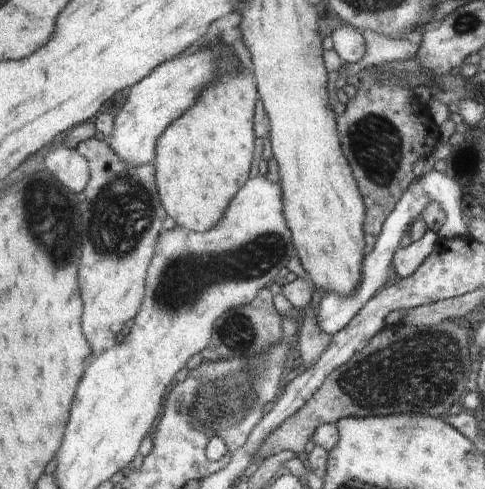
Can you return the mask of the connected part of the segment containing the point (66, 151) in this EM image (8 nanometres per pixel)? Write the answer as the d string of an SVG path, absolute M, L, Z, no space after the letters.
M66 144L54 146L48 152L44 156L43 167L74 193L79 193L89 184L91 167L88 160L76 148Z

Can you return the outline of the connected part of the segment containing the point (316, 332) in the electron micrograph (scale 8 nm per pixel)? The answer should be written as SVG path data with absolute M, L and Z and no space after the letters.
M309 309L301 313L300 326L298 348L302 352L301 356L304 364L311 367L330 346L330 342L332 342L331 335L320 330L317 317Z

